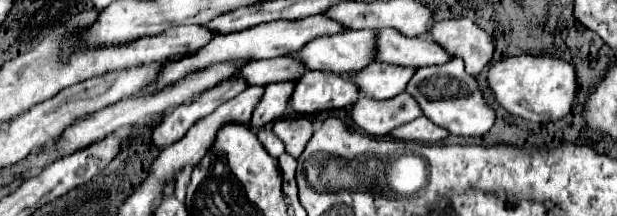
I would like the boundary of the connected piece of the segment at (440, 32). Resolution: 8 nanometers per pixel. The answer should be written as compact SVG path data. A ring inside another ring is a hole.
M470 19L438 21L430 29L430 37L434 37L434 41L438 41L444 49L450 49L456 57L464 59L466 73L472 77L484 71L496 49L494 35L480 29Z

